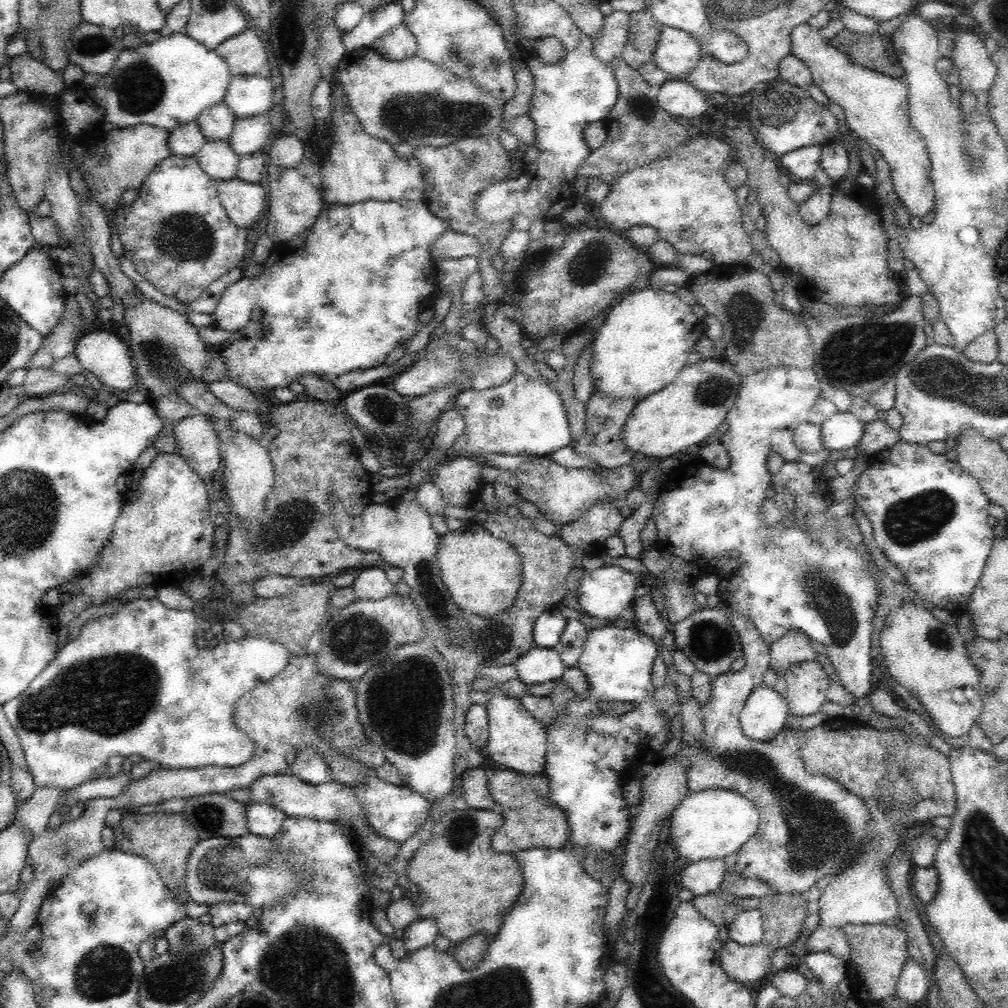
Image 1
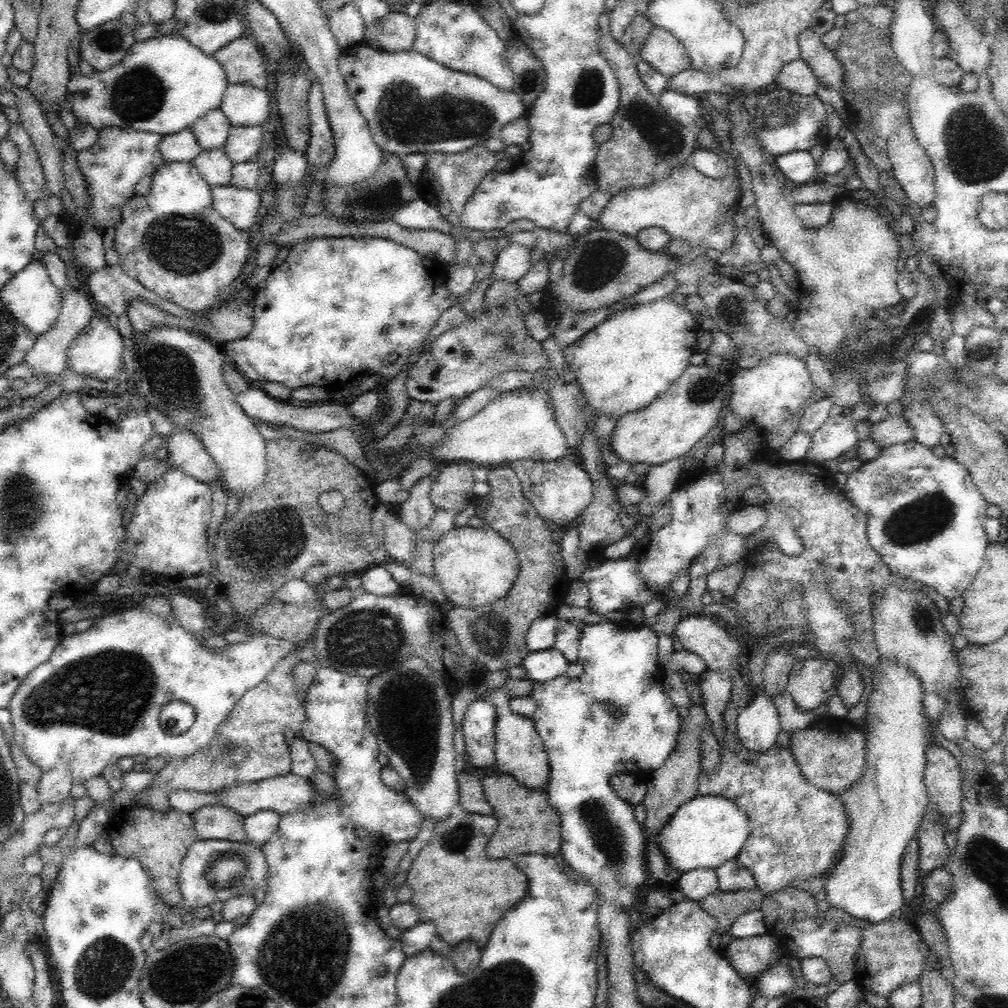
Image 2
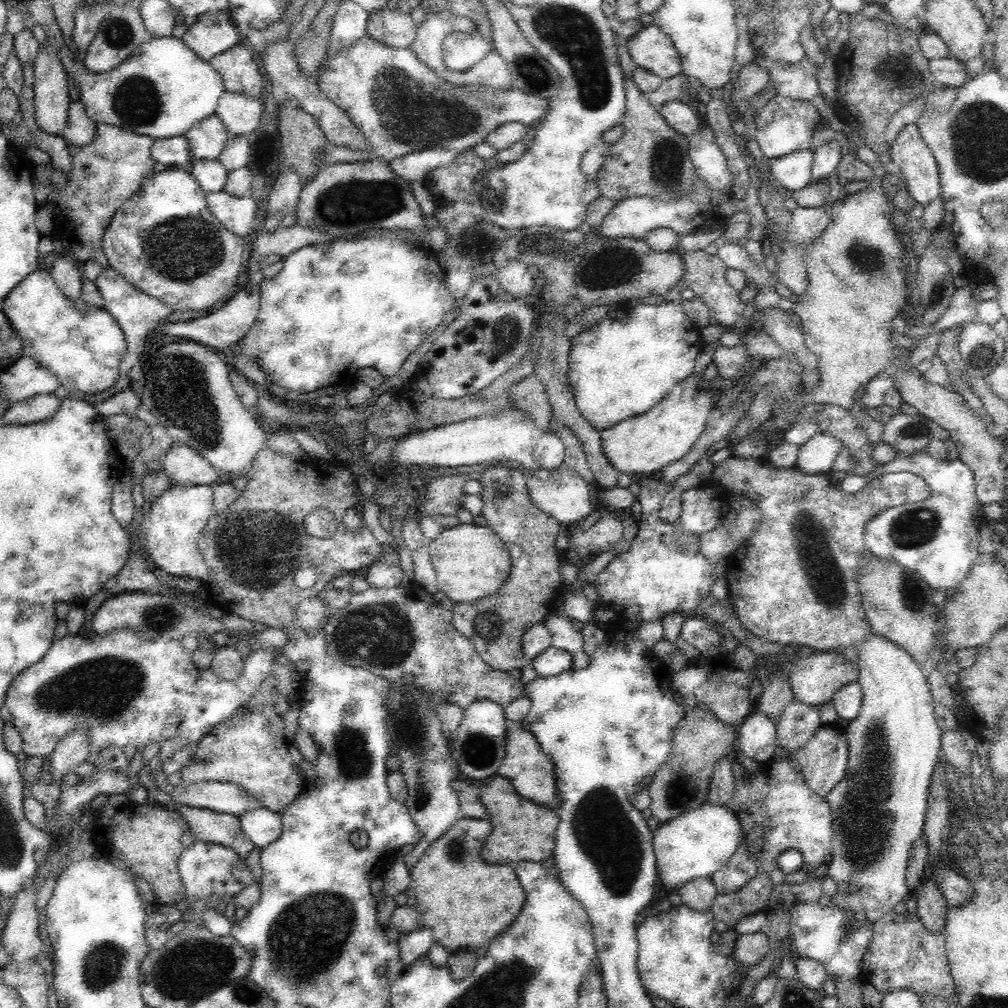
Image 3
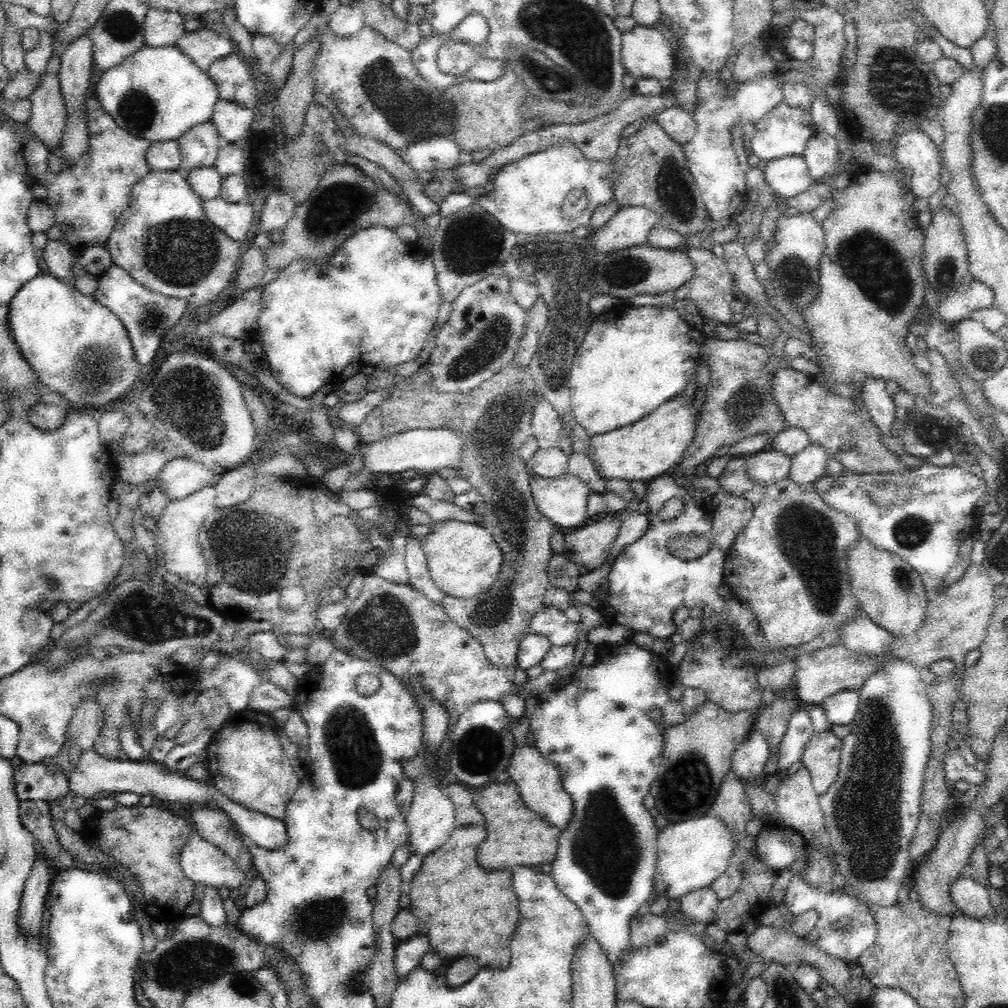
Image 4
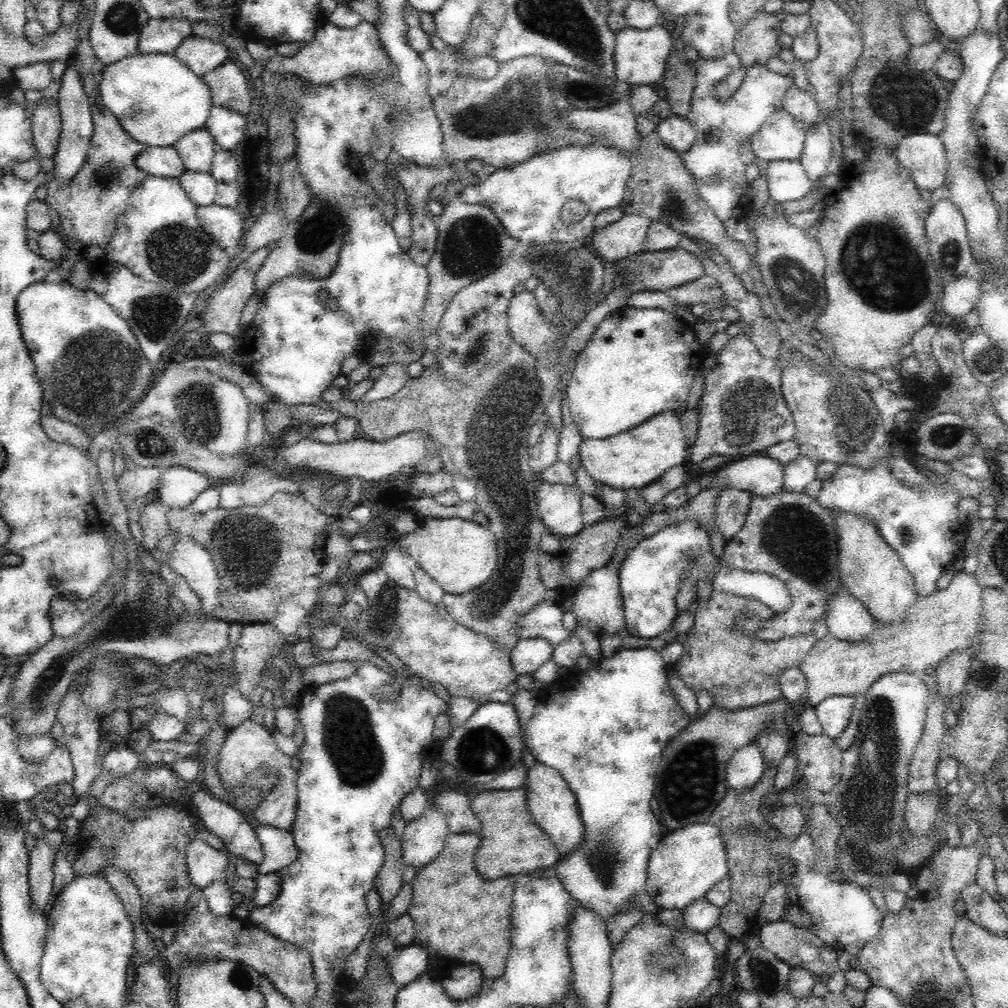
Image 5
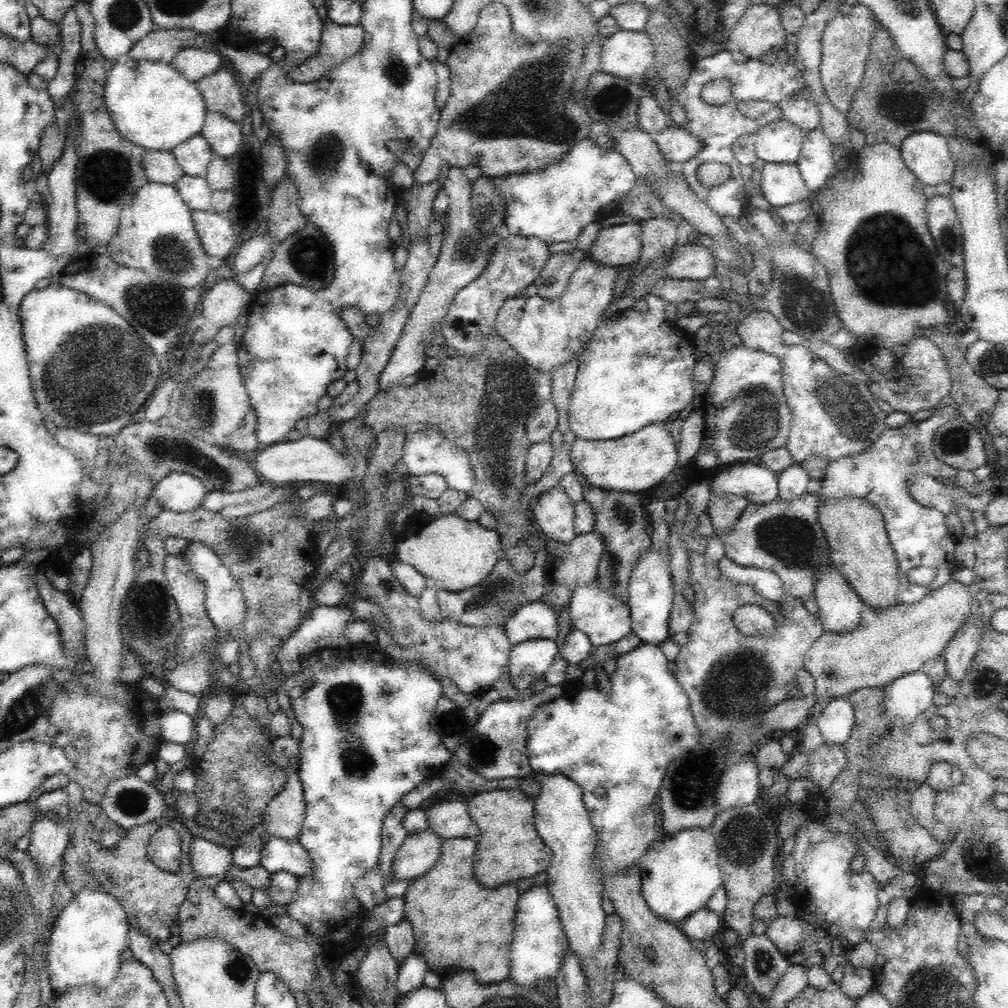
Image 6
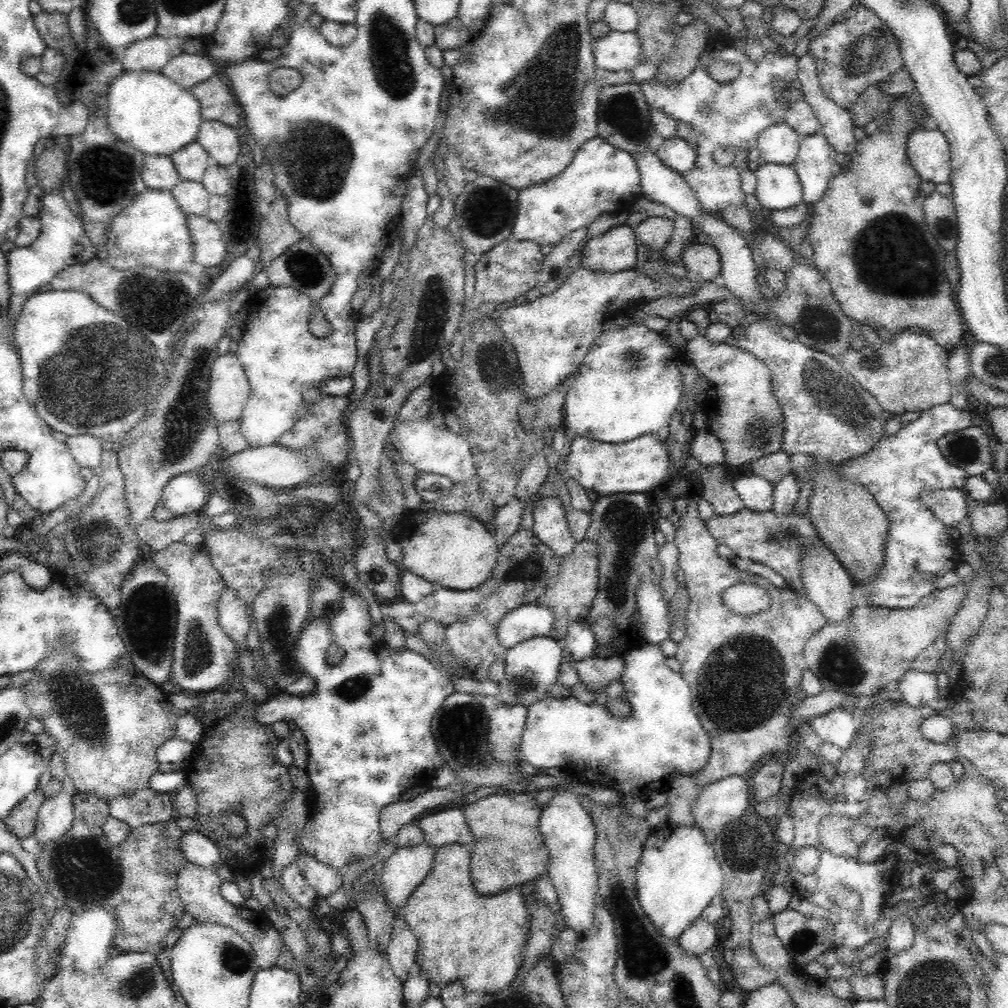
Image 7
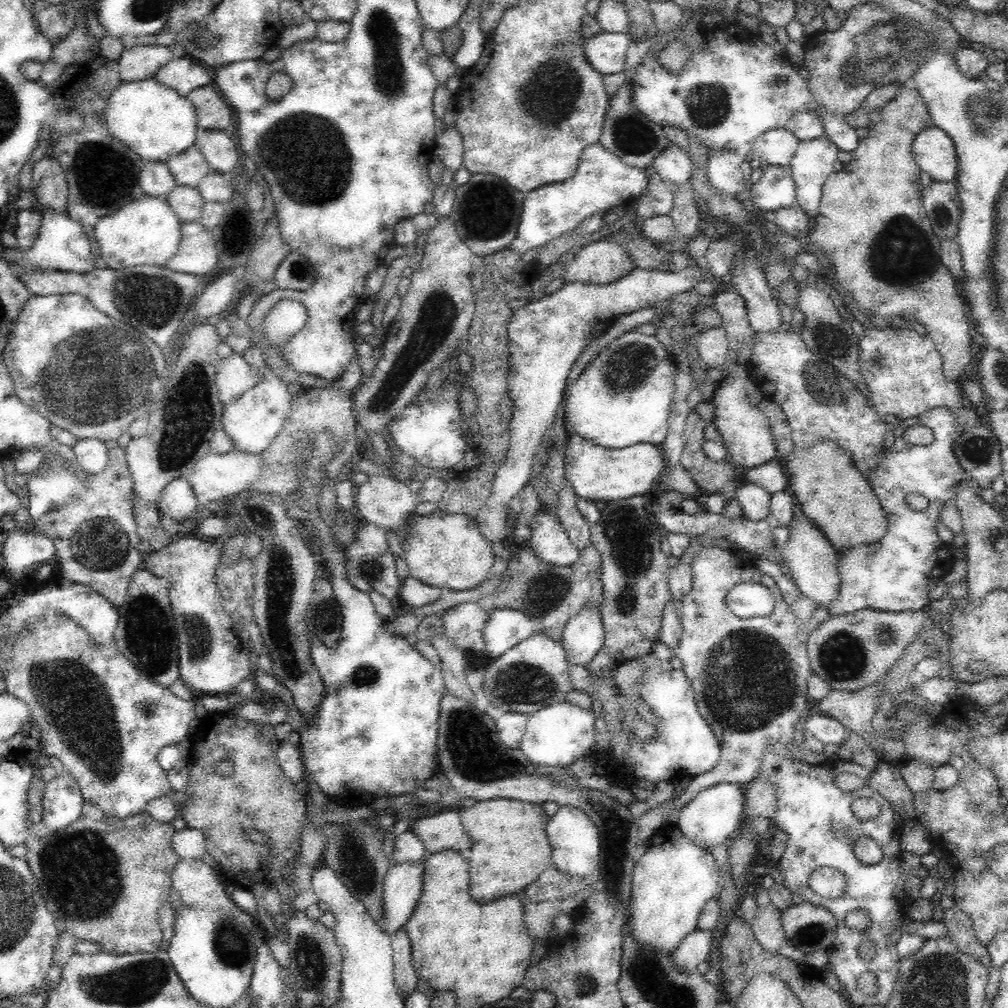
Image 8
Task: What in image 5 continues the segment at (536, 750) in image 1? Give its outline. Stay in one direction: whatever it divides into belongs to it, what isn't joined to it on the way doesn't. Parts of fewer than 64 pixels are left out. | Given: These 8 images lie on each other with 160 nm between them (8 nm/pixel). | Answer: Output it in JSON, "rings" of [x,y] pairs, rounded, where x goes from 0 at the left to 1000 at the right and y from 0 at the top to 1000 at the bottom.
{"rings":[[[534,755],[524,756],[524,768],[521,778],[523,801],[532,818],[540,821],[542,827],[552,837],[557,853],[562,853],[567,845],[571,845],[573,837],[579,833],[579,815],[577,813],[573,795],[559,770],[549,762]]]}

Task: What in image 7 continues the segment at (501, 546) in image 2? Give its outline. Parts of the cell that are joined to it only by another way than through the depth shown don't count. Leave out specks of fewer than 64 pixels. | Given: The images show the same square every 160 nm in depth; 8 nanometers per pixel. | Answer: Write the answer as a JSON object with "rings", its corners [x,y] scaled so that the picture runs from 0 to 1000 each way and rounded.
{"rings":[[[431,504],[402,506],[395,518],[394,535],[400,546],[400,556],[396,560],[400,565],[450,586],[468,585],[480,579],[487,573],[495,553],[496,544],[491,531],[482,525],[481,519],[460,508],[437,508]]]}

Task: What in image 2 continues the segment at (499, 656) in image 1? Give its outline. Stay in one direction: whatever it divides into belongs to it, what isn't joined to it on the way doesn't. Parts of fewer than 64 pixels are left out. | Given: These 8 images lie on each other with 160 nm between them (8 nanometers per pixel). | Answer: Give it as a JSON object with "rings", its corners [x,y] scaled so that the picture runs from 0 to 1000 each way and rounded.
{"rings":[[[504,461],[485,464],[483,474],[486,488],[475,499],[481,505],[481,520],[508,541],[516,557],[516,567],[499,594],[474,603],[447,602],[442,615],[458,647],[477,664],[492,667],[519,658],[526,647],[522,629],[527,617],[538,610],[552,610],[554,603],[561,597],[566,573],[562,568],[556,551],[556,539],[548,535],[544,519],[520,493],[511,466]]]}

